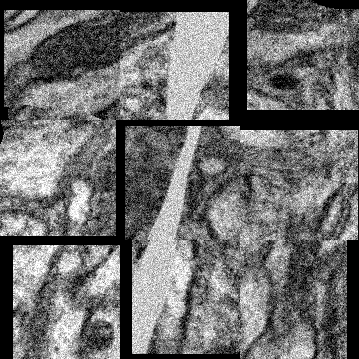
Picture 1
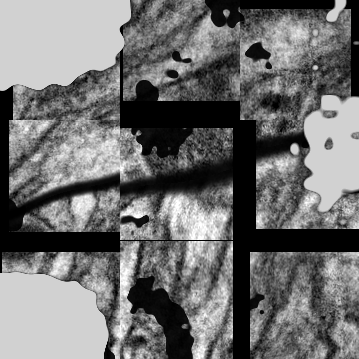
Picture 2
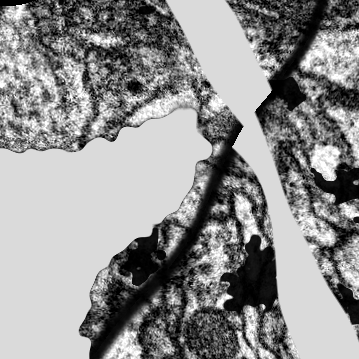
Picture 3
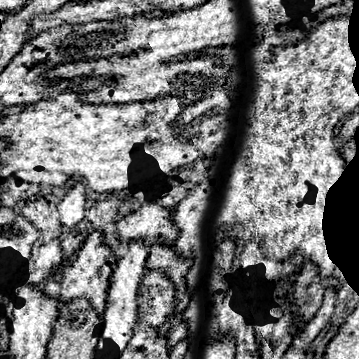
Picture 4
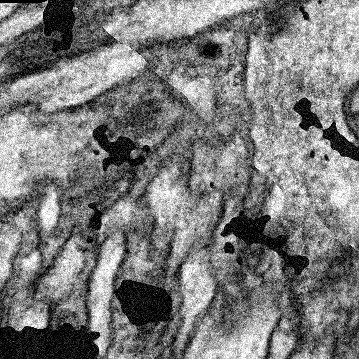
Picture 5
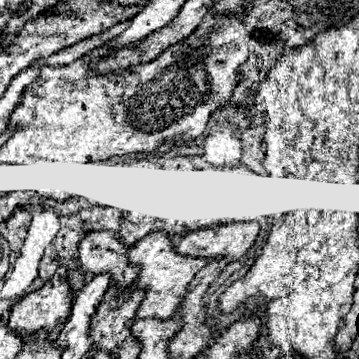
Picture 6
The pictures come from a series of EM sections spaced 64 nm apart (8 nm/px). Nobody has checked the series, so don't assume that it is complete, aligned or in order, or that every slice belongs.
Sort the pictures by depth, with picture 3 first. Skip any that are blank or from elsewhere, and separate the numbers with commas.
3, 1, 5, 4, 2, 6

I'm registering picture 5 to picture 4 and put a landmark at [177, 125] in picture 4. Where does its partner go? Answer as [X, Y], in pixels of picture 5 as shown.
[124, 119]

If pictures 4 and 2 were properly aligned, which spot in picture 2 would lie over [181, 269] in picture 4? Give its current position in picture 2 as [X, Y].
[175, 248]

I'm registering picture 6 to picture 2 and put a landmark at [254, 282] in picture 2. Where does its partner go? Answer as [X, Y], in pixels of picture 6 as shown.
[205, 300]

